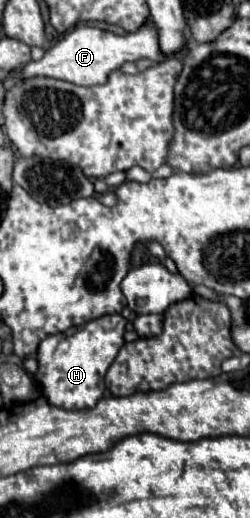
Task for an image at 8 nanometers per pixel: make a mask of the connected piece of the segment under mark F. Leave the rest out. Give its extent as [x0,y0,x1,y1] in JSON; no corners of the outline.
[19,24,165,86]

